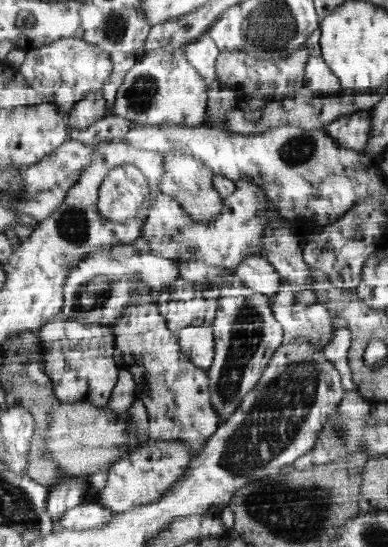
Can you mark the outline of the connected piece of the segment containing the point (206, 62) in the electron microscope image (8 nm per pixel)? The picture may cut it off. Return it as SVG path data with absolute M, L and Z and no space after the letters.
M208 32L201 35L196 41L193 41L193 44L189 44L189 46L185 46L183 49L189 63L204 77L207 85L218 79L216 63L220 56L220 50Z

